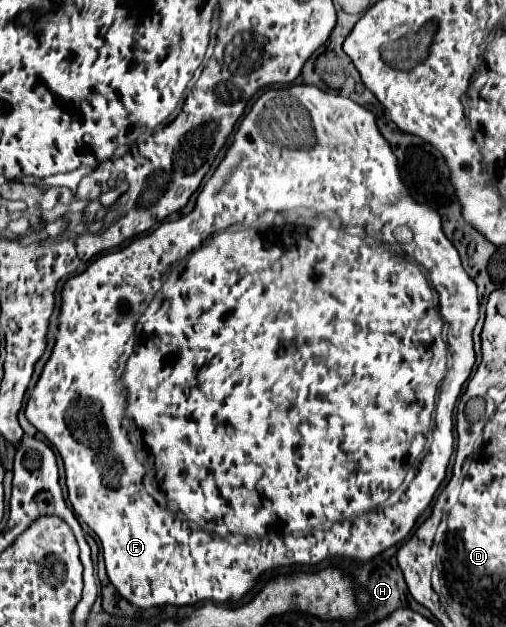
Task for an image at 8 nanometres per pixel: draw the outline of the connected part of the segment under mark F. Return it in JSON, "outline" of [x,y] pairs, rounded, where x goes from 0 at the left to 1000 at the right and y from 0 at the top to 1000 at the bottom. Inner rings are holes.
{"outline":[[[575,134],[575,137],[559,137],[559,140],[532,140],[532,144],[524,144],[524,147],[520,147],[520,150],[516,150],[516,153],[512,153],[512,156],[508,156],[508,159],[504,159],[504,166],[500,166],[500,169],[496,169],[496,175],[492,175],[492,182],[488,182],[488,185],[484,185],[484,188],[480,188],[480,191],[476,191],[476,198],[472,198],[472,207],[468,207],[468,214],[464,214],[464,220],[460,220],[460,230],[457,230],[457,233],[453,233],[453,239],[449,239],[449,246],[445,246],[445,252],[441,252],[441,255],[437,255],[437,262],[433,262],[433,265],[429,265],[429,271],[425,271],[425,278],[421,278],[421,281],[417,281],[417,284],[413,284],[413,287],[409,287],[409,293],[405,293],[405,297],[401,297],[401,303],[397,303],[397,306],[393,306],[393,313],[389,313],[389,322],[385,322],[385,332],[381,332],[381,335],[377,335],[377,338],[374,338],[374,341],[370,341],[370,344],[362,344],[362,348],[354,348],[354,351],[350,351],[350,354],[326,354],[326,357],[318,357],[318,360],[314,360],[314,364],[310,364],[310,367],[306,367],[306,370],[298,370],[298,373],[294,373],[294,376],[283,376],[283,380],[279,380],[279,383],[275,383],[275,380],[271,380],[271,383],[263,383],[263,386],[259,386],[259,389],[255,389],[255,391],[253,391],[253,392],[251,392],[251,396],[243,396],[243,397],[239,397],[239,399],[233,399],[233,400],[229,400],[229,402],[213,402],[213,404],[206,404],[206,405],[202,405],[202,407],[198,407],[198,408],[196,408],[196,411],[192,411],[192,415],[184,415],[184,418],[180,418],[180,421],[176,421],[176,424],[172,424],[172,431],[168,431],[168,434],[160,434],[160,437],[152,437],[152,440],[144,440],[144,443],[136,443],[136,447],[132,447],[132,450],[128,450],[128,456],[125,456],[125,466],[121,466],[121,475],[125,475],[125,485],[121,485],[121,504],[117,504],[117,530],[113,530],[113,542],[109,542],[109,555],[105,555],[105,565],[101,565],[101,571],[97,571],[97,577],[93,577],[93,581],[89,581],[89,590],[85,590],[85,596],[81,596],[81,603],[77,603],[77,612],[73,612],[73,616],[69,616],[69,619],[65,619],[65,622],[61,622],[61,625],[57,625],[57,638],[53,638],[53,651],[49,651],[49,663],[53,663],[53,670],[57,670],[57,673],[61,673],[61,676],[65,676],[65,679],[69,679],[69,683],[73,683],[73,686],[81,686],[81,689],[85,689],[85,692],[89,692],[89,695],[93,695],[93,702],[97,702],[97,705],[101,705],[101,708],[105,708],[105,711],[109,711],[109,715],[113,715],[113,721],[117,721],[117,724],[121,724],[121,730],[125,730],[125,737],[128,737],[128,750],[132,750],[132,778],[136,778],[136,801],[140,801],[140,807],[144,807],[144,813],[148,813],[148,820],[152,820],[152,823],[160,823],[160,829],[164,829],[164,833],[168,833],[168,836],[172,836],[172,839],[176,839],[176,842],[180,842],[180,845],[184,845],[184,848],[188,848],[188,852],[192,852],[192,855],[196,855],[196,861],[200,861],[200,871],[204,871],[204,884],[208,884],[208,903],[211,903],[211,915],[215,915],[215,925],[219,925],[219,928],[223,928],[223,931],[227,931],[227,938],[231,938],[231,941],[235,941],[235,947],[239,947],[239,951],[243,951],[243,954],[247,954],[247,957],[255,957],[255,960],[259,960],[259,963],[267,963],[267,967],[275,967],[275,970],[298,970],[298,967],[318,967],[318,963],[350,963],[350,967],[370,967],[370,963],[385,963],[385,960],[397,960],[397,957],[421,957],[421,960],[457,960],[457,957],[464,957],[464,960],[468,960],[468,957],[476,957],[476,954],[480,954],[480,947],[488,947],[488,944],[492,944],[492,941],[496,941],[496,938],[500,938],[500,935],[504,935],[504,925],[508,925],[508,922],[512,922],[512,915],[520,915],[520,912],[524,912],[524,909],[532,909],[532,906],[555,906],[555,903],[579,903],[579,900],[630,900],[630,896],[634,896],[634,893],[642,893],[642,890],[662,890],[662,887],[682,887],[682,890],[702,890],[702,893],[713,893],[713,896],[721,896],[721,893],[733,893],[733,890],[741,890],[741,887],[745,887],[745,884],[753,884],[753,880],[757,880],[757,877],[765,877],[765,874],[769,874],[769,871],[777,871],[777,868],[785,868],[785,864],[792,864],[792,861],[796,861],[796,858],[800,858],[800,855],[804,855],[804,852],[808,852],[808,848],[812,848],[812,845],[816,845],[816,839],[820,839],[820,833],[824,833],[824,826],[828,826],[828,820],[832,820],[832,817],[836,817],[836,813],[840,813],[840,810],[844,810],[844,807],[848,807],[848,801],[852,801],[852,794],[856,794],[856,788],[860,788],[860,785],[864,785],[864,778],[868,778],[868,772],[872,772],[872,766],[875,766],[875,762],[879,762],[879,750],[883,750],[883,740],[887,740],[887,730],[891,730],[891,721],[895,721],[895,718],[897,718],[897,703],[899,703],[899,699],[897,699],[897,694],[895,694],[895,686],[897,686],[897,678],[895,678],[895,654],[897,654],[897,649],[899,649],[899,641],[903,641],[903,635],[907,635],[907,625],[911,625],[911,616],[915,616],[915,609],[919,609],[919,606],[923,606],[923,603],[927,603],[927,596],[931,596],[931,590],[935,590],[935,581],[939,581],[939,558],[935,558],[935,523],[939,523],[939,517],[943,517],[943,510],[947,510],[947,475],[943,475],[943,456],[939,456],[939,450],[931,450],[931,443],[929,443],[929,442],[927,442],[927,440],[923,440],[923,434],[919,434],[919,431],[915,431],[915,424],[913,424],[913,419],[911,419],[911,411],[909,411],[909,407],[907,407],[907,402],[903,402],[903,396],[899,396],[899,392],[895,392],[895,389],[891,389],[891,386],[887,386],[887,383],[883,383],[883,376],[879,376],[879,373],[875,373],[875,367],[872,367],[872,348],[868,348],[868,341],[864,341],[864,338],[860,338],[860,335],[856,335],[856,341],[844,341],[844,338],[852,338],[852,332],[844,332],[844,329],[836,329],[836,325],[824,325],[824,322],[820,322],[820,319],[816,319],[816,316],[812,316],[812,313],[808,313],[808,309],[804,309],[804,300],[800,300],[800,297],[796,297],[796,290],[792,290],[792,284],[789,284],[789,268],[785,268],[785,252],[781,252],[781,246],[777,246],[777,239],[773,239],[773,233],[769,233],[769,230],[765,230],[765,223],[761,223],[761,220],[757,220],[757,217],[753,217],[753,211],[749,211],[749,204],[745,204],[745,198],[741,198],[741,185],[737,185],[737,182],[733,182],[733,179],[729,179],[729,175],[725,175],[725,172],[717,172],[717,169],[709,169],[709,166],[702,166],[702,163],[698,163],[698,159],[694,159],[694,156],[682,156],[682,153],[670,153],[670,150],[650,150],[650,147],[638,147],[638,144],[634,144],[634,140],[626,140],[626,137],[619,137],[619,134]],[[464,357],[480,357],[480,360],[484,360],[484,364],[476,364],[476,367],[464,367],[464,364],[457,364],[457,360],[464,360]],[[785,360],[808,360],[808,364],[812,364],[812,367],[816,367],[816,383],[812,383],[812,386],[808,386],[808,389],[789,389],[789,399],[792,399],[792,402],[796,402],[796,405],[804,405],[804,411],[812,411],[812,415],[820,415],[820,418],[824,418],[824,421],[820,421],[820,418],[808,418],[808,415],[800,415],[800,411],[792,411],[792,408],[785,408],[785,405],[777,405],[777,402],[761,402],[761,399],[753,399],[753,396],[733,396],[733,392],[745,392],[745,391],[739,391],[739,389],[741,389],[741,388],[749,388],[749,386],[747,386],[747,384],[743,384],[743,383],[753,383],[753,386],[781,386],[781,380],[777,380],[777,367],[781,367],[781,364],[785,364]],[[283,482],[294,482],[294,488],[291,488],[291,494],[287,494],[287,498],[283,498],[283,501],[279,501],[279,507],[275,507],[275,494],[283,494]],[[247,568],[255,568],[255,574],[251,574],[251,584],[247,584],[247,593],[243,593],[243,609],[247,609],[247,616],[251,616],[251,628],[247,628],[247,616],[243,616],[243,609],[239,609],[239,590],[243,590],[243,577],[239,577],[239,571],[247,571]],[[243,648],[251,648],[251,654],[247,654],[247,663],[251,663],[251,667],[255,667],[255,670],[259,670],[259,673],[263,673],[263,676],[267,676],[267,679],[271,679],[271,683],[291,683],[291,715],[294,715],[294,721],[298,721],[298,724],[302,724],[302,727],[306,727],[306,737],[310,737],[310,743],[314,743],[314,746],[318,746],[318,750],[322,750],[322,766],[326,766],[326,788],[330,788],[330,807],[334,807],[334,810],[342,810],[342,813],[358,813],[358,820],[362,820],[362,823],[366,823],[366,829],[362,829],[362,826],[338,826],[338,820],[322,820],[322,813],[330,813],[330,810],[322,810],[322,807],[314,807],[314,804],[310,804],[310,801],[306,801],[306,797],[304,797],[304,796],[302,796],[302,793],[298,793],[298,791],[296,791],[296,789],[294,789],[294,788],[292,788],[292,786],[291,786],[291,785],[289,785],[289,783],[287,783],[287,778],[283,778],[283,759],[287,759],[287,746],[283,746],[283,740],[279,740],[279,737],[275,737],[275,734],[271,734],[271,727],[267,727],[267,711],[263,711],[263,708],[259,708],[259,702],[255,702],[255,692],[251,692],[251,686],[247,686],[247,683],[243,683],[243,676],[239,676],[239,670],[243,670]],[[188,711],[192,711],[192,715],[196,715],[196,718],[200,718],[200,724],[196,724],[196,727],[188,727]],[[792,769],[808,769],[808,775],[804,775],[804,781],[800,781],[800,791],[796,791],[796,794],[792,794],[792,797],[789,797],[789,801],[785,801],[785,804],[781,804],[781,810],[765,810],[765,813],[749,813],[749,817],[737,817],[737,813],[741,813],[741,810],[749,810],[749,807],[757,807],[757,804],[761,804],[761,797],[765,797],[765,794],[769,794],[769,791],[773,791],[773,785],[777,785],[777,781],[781,781],[781,778],[789,778],[789,772],[792,772]],[[374,833],[389,833],[389,836],[393,836],[393,839],[397,839],[397,842],[401,842],[401,845],[405,845],[405,848],[393,848],[393,845],[381,845],[381,842],[377,842],[377,836],[374,836]],[[453,852],[472,852],[472,855],[480,855],[480,858],[484,858],[484,861],[480,861],[480,864],[472,864],[472,868],[457,868],[457,864],[449,864],[449,861],[445,861],[445,855],[453,855]]]}

